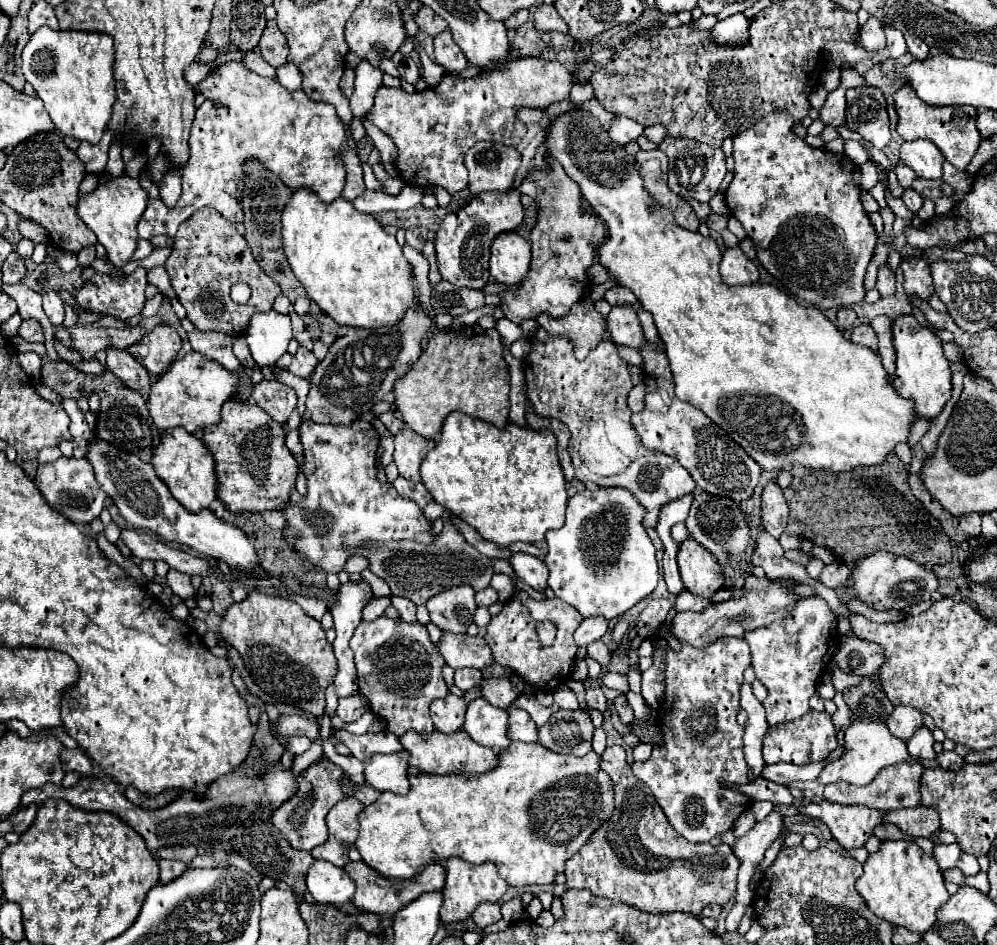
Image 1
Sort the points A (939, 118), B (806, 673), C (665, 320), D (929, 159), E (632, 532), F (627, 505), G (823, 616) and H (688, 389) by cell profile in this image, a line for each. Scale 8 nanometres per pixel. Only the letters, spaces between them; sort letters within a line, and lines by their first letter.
A
B G
C H
D
E F

